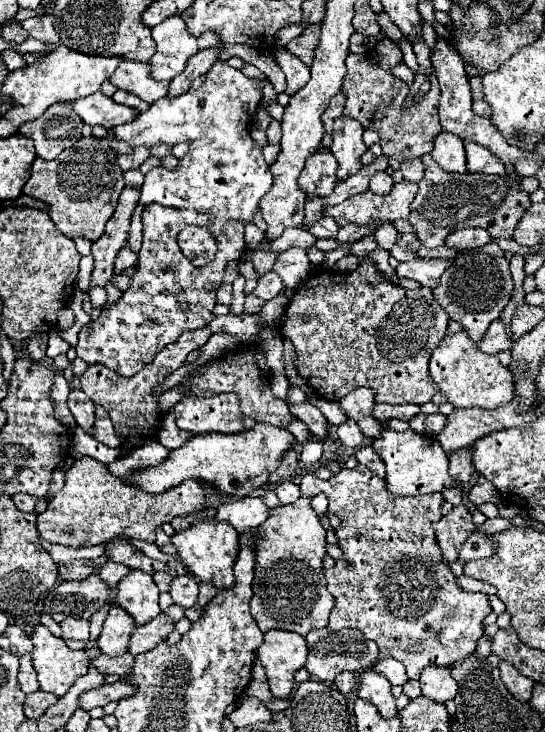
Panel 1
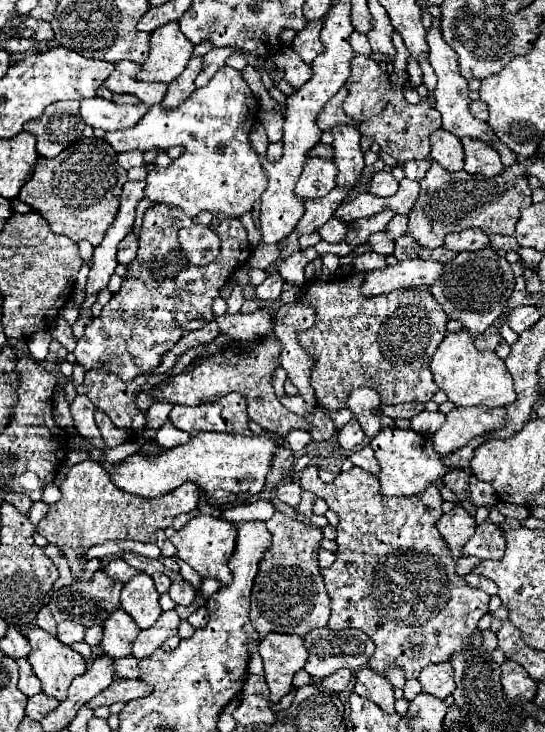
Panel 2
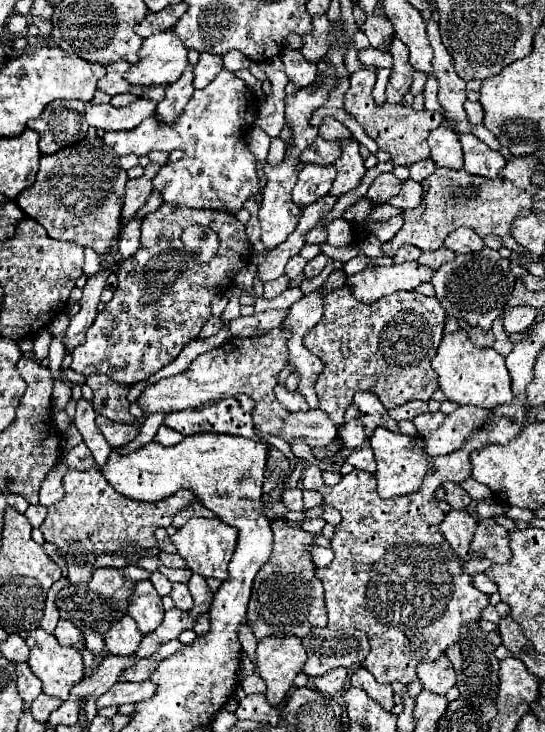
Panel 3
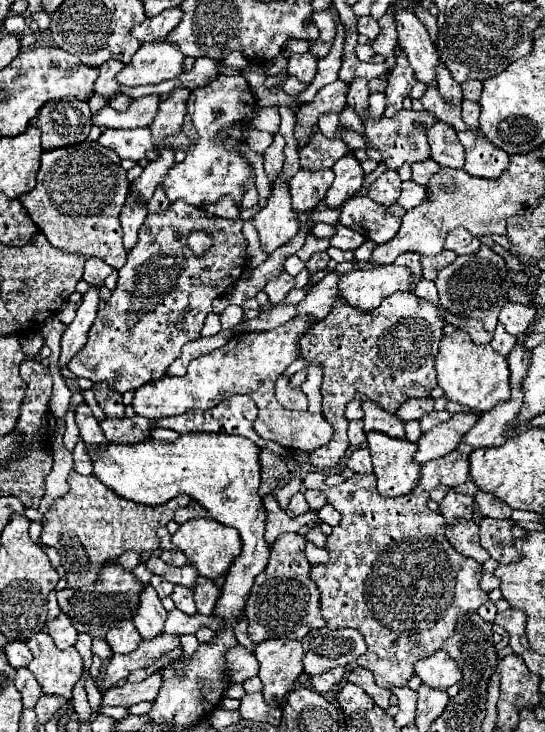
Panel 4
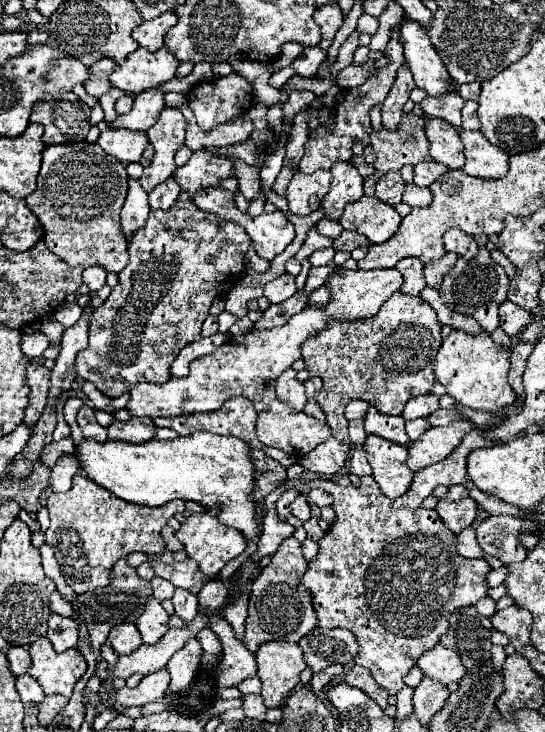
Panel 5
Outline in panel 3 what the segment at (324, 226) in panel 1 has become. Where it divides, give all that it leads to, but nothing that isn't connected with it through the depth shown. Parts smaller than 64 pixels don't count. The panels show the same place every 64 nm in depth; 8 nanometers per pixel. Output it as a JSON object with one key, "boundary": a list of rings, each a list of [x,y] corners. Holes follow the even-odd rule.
{"boundary":[[[336,218],[332,222],[326,224],[326,232],[328,232],[328,244],[332,246],[346,246],[346,244],[352,244],[356,240],[354,236],[354,230],[352,230],[352,224],[346,222],[344,218]]]}

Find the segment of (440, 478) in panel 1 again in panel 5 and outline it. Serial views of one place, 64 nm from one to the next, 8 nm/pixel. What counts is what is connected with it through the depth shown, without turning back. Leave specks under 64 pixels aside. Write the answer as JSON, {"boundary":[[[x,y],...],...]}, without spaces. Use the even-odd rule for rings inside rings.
{"boundary":[[[368,434],[364,450],[368,452],[372,476],[388,498],[398,498],[412,486],[414,472],[406,466],[408,446]]]}

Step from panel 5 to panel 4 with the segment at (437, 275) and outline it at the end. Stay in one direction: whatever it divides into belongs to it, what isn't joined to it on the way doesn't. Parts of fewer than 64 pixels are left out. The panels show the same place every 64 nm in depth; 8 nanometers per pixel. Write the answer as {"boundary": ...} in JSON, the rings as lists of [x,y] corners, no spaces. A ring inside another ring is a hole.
{"boundary":[[[444,250],[436,256],[422,256],[422,276],[428,280],[436,280],[436,274],[440,268],[444,268],[446,264],[452,264],[456,260],[456,252]]]}

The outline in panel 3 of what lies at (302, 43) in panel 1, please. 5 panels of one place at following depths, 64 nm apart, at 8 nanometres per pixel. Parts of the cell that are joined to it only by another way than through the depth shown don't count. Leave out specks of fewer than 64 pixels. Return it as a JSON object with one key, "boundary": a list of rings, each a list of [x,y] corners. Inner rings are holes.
{"boundary":[[[314,16],[312,18],[312,32],[304,34],[304,46],[300,48],[300,54],[308,60],[308,62],[318,62],[324,52],[328,52],[328,24],[330,20],[326,16]]]}

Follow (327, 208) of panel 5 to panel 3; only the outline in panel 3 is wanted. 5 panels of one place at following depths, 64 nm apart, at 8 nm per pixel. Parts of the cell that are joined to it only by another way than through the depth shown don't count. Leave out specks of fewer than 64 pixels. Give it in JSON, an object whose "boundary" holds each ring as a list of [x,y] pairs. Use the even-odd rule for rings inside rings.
{"boundary":[[[342,138],[338,142],[340,142],[340,148],[342,148],[342,154],[334,162],[334,166],[338,170],[338,174],[334,178],[334,184],[332,184],[332,194],[334,196],[342,196],[348,190],[356,188],[360,178],[366,172],[364,160],[358,152],[358,142],[354,138]]]}

